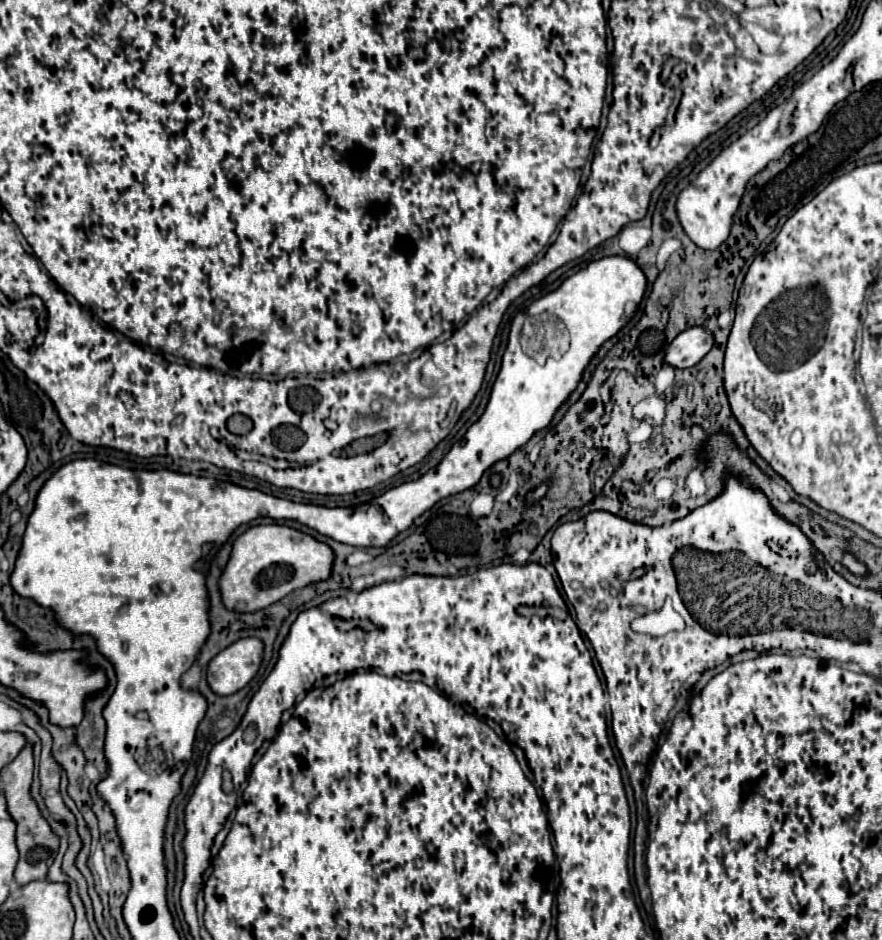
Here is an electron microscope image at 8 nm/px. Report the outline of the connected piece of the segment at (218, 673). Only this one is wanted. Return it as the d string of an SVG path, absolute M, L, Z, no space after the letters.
M246 637L220 651L208 665L208 683L218 695L232 695L246 687L262 665L264 643Z

